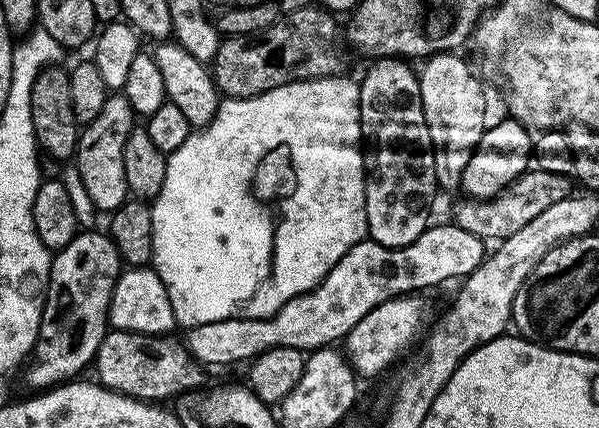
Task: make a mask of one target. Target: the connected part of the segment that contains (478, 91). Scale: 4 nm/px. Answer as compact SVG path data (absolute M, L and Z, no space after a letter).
M456 52L435 53L419 71L421 101L434 151L434 173L440 190L460 188L462 172L487 128L487 99L480 81Z

